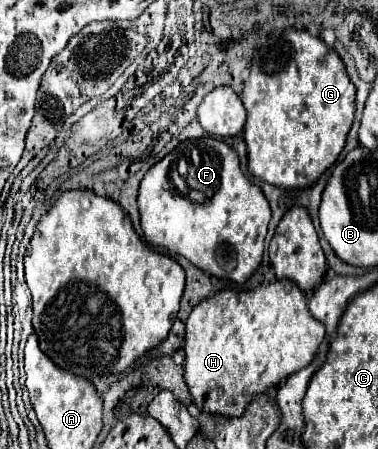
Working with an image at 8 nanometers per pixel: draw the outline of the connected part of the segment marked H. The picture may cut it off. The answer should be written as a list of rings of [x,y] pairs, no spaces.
[[[276,280],[248,292],[236,292],[230,288],[220,290],[194,306],[186,322],[182,348],[186,356],[184,382],[190,390],[194,406],[214,416],[240,416],[256,396],[276,388],[282,380],[286,380],[286,376],[292,376],[300,368],[308,366],[324,340],[322,324],[310,316],[306,296],[292,280]]]

